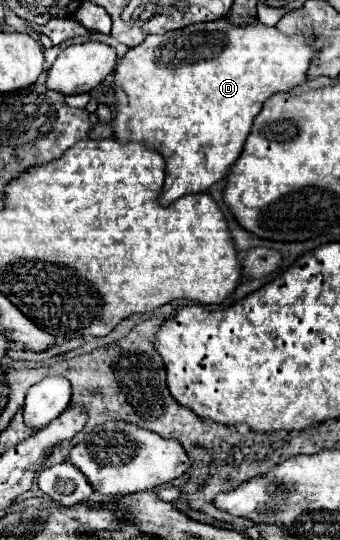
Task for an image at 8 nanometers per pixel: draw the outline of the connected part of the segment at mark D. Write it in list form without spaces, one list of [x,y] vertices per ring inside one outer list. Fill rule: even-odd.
[[[227,16],[219,18],[219,20],[213,20],[213,22],[201,22],[201,24],[191,24],[191,26],[185,26],[185,28],[179,28],[179,30],[171,30],[163,36],[147,36],[147,40],[143,40],[143,44],[131,48],[117,64],[115,68],[115,94],[117,94],[117,100],[115,100],[115,106],[117,106],[117,118],[113,120],[113,128],[115,128],[115,138],[121,140],[121,142],[143,142],[151,148],[157,148],[165,162],[167,162],[167,178],[165,178],[165,186],[163,186],[163,192],[161,192],[161,204],[167,206],[169,202],[177,200],[179,196],[183,194],[193,194],[193,192],[205,192],[209,186],[217,184],[219,180],[223,180],[231,166],[237,162],[237,158],[241,156],[243,152],[243,146],[245,146],[245,140],[251,132],[251,126],[253,126],[253,120],[255,116],[261,112],[265,100],[277,92],[287,92],[291,90],[293,86],[299,86],[301,82],[305,82],[307,78],[307,70],[309,70],[309,64],[315,56],[315,36],[307,36],[303,32],[297,32],[293,36],[287,36],[283,32],[279,32],[275,26],[265,26],[261,24],[257,18],[251,22],[251,24],[245,24],[245,26],[235,26],[231,24],[231,20]]]

